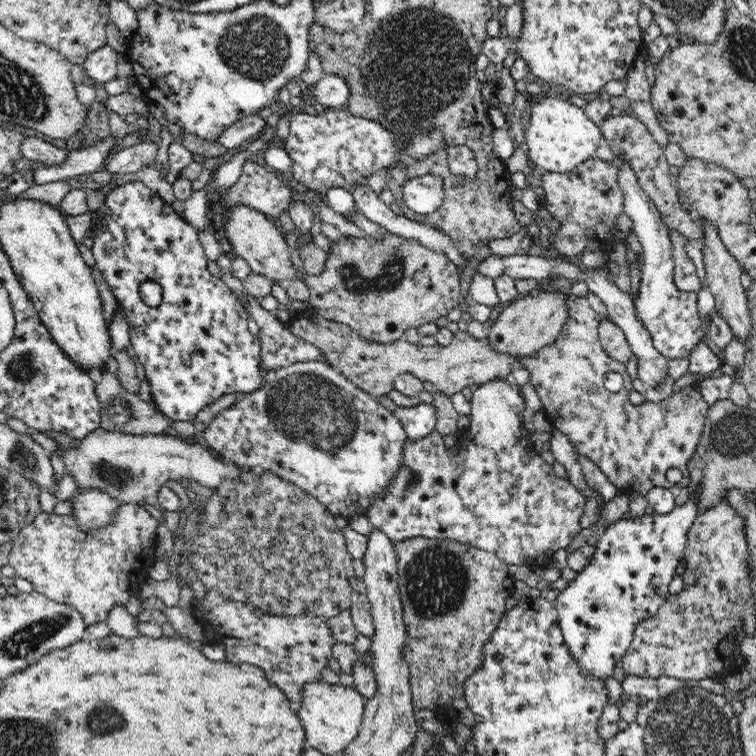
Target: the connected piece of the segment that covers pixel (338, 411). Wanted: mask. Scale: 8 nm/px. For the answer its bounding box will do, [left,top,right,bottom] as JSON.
[203,361,408,523]

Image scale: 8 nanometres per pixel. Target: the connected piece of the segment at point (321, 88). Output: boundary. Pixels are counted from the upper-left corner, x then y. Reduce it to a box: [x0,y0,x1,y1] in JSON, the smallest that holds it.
[308,75,350,109]

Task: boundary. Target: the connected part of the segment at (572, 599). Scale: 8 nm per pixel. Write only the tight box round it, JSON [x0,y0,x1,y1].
[552,487,702,680]

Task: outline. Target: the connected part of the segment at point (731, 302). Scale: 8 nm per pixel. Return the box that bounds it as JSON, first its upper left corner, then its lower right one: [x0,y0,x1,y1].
[702,219,752,342]

